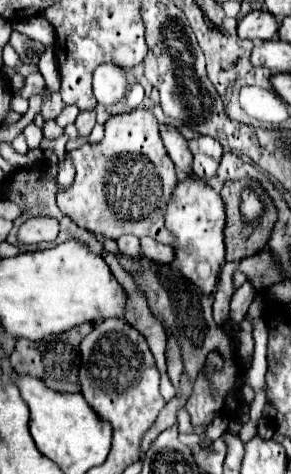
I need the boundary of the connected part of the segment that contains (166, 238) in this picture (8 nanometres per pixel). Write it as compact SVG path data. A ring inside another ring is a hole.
M137 108L111 116L105 122L105 138L99 144L85 144L67 152L67 156L75 166L75 180L67 190L59 192L57 206L79 228L103 234L111 240L133 234L137 238L151 236L163 244L175 242L165 228L163 210L177 184L177 176L151 110Z

